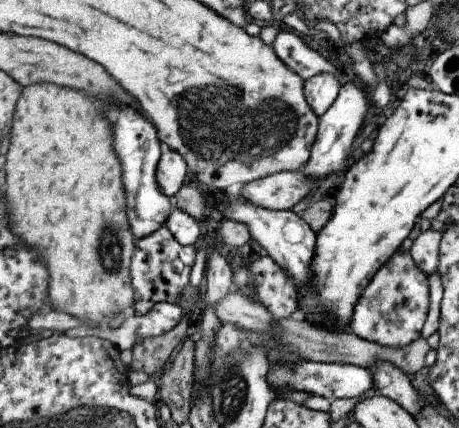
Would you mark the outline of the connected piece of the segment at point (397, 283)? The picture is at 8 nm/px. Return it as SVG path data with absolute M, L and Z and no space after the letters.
M398 250L374 275L365 287L359 301L353 309L353 317L349 321L349 330L359 338L386 347L405 347L411 341L422 337L422 330L430 307L430 288L428 277L415 265L409 252Z

